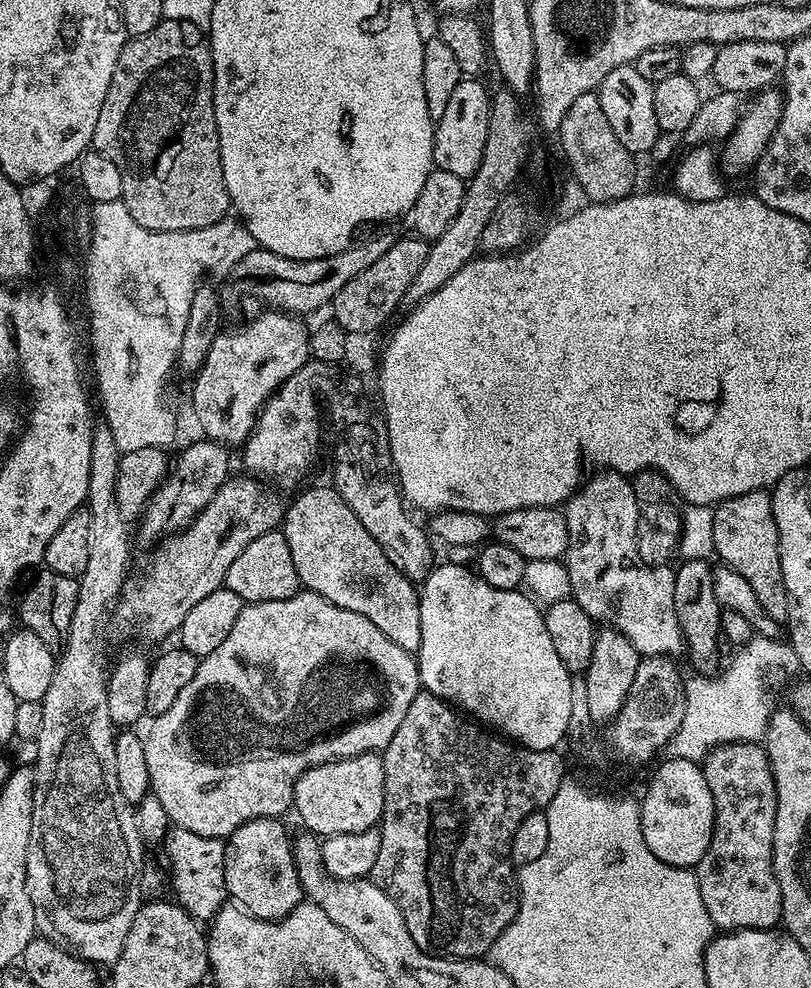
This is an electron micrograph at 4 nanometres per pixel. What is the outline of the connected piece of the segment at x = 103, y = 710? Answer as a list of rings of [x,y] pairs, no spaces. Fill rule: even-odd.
[[[106,422],[97,423],[90,442],[90,486],[86,501],[90,510],[90,555],[86,570],[82,570],[78,578],[78,606],[74,606],[74,622],[70,622],[70,630],[63,641],[64,653],[59,653],[54,678],[50,678],[50,690],[46,690],[42,701],[42,730],[38,730],[34,741],[34,818],[26,854],[26,890],[34,906],[37,933],[93,966],[111,966],[122,954],[126,934],[130,934],[134,914],[142,903],[142,888],[138,881],[142,876],[140,863],[146,852],[137,813],[133,805],[122,798],[122,786],[118,786],[114,767],[117,729],[110,718],[110,706],[106,706],[110,664],[104,661],[103,628],[108,616],[110,620],[110,613],[130,575],[128,559],[132,556],[132,544],[128,541],[130,521],[122,518],[122,510],[118,510],[116,501],[121,455],[114,434],[110,434],[110,426]]]

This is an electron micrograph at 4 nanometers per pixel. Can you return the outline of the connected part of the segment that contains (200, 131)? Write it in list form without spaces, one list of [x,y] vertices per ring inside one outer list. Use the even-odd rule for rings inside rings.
[[[164,20],[150,34],[131,37],[124,49],[118,54],[118,66],[114,66],[114,78],[110,78],[110,86],[106,90],[106,102],[102,102],[102,110],[98,110],[98,126],[94,126],[92,148],[106,154],[118,171],[122,173],[122,194],[126,210],[130,210],[130,218],[138,222],[138,226],[146,226],[146,230],[159,232],[189,232],[206,226],[214,226],[225,219],[232,208],[232,199],[226,190],[226,182],[222,178],[222,158],[218,142],[218,126],[214,122],[214,102],[212,101],[212,50],[210,41],[198,26],[190,26],[190,22]]]

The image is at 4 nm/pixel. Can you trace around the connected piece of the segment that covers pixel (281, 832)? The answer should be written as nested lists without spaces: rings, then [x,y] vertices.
[[[267,816],[254,818],[226,838],[225,890],[245,912],[263,920],[281,920],[305,899],[294,866],[292,840],[284,829],[283,819]]]

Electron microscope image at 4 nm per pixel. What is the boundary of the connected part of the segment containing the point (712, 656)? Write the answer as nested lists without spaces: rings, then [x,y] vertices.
[[[684,560],[681,565],[681,568],[675,569],[674,614],[678,614],[678,626],[684,635],[686,657],[688,656],[689,662],[692,663],[693,673],[712,676],[722,664],[720,654],[722,609],[718,602],[718,594],[714,594],[713,565],[708,560]]]

